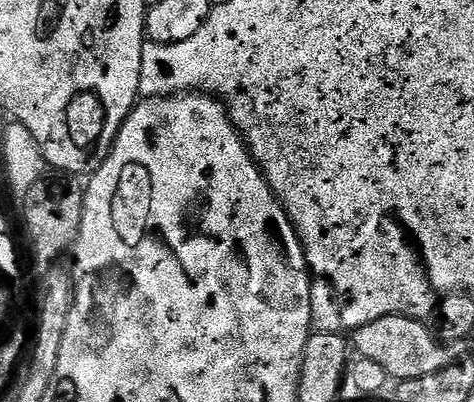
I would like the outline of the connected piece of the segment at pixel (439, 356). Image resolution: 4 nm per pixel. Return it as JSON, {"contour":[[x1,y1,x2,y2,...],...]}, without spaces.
{"contour":[[386,315,382,319,374,319,374,323,366,323,358,327,350,337,350,345,356,357,365,357,378,363,382,371,386,371,393,382,399,383,410,379,422,379,422,375,434,375,434,371,442,371,442,367,451,365,457,360,457,346,439,340,431,328,428,329,423,320,414,317]]}

